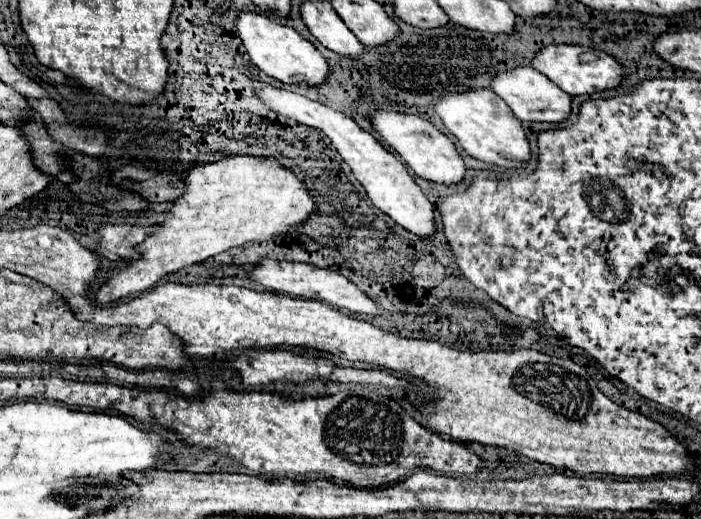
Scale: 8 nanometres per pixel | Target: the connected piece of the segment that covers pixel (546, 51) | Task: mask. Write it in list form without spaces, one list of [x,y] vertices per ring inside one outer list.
[[[548,45],[536,55],[532,67],[544,73],[548,79],[552,79],[568,95],[592,95],[592,93],[616,89],[620,87],[626,75],[620,63],[612,59],[612,55],[580,45]]]

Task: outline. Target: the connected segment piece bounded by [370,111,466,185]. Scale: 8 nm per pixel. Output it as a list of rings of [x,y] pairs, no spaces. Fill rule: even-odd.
[[[376,111],[370,117],[372,127],[384,137],[384,141],[412,167],[412,171],[432,183],[440,185],[456,185],[464,179],[466,175],[466,165],[456,151],[454,143],[440,133],[430,121],[424,121],[422,117],[416,115],[404,115],[404,113],[394,113],[394,111]]]

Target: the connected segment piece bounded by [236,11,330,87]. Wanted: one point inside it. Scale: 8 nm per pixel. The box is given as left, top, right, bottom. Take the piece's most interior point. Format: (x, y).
(279, 51)

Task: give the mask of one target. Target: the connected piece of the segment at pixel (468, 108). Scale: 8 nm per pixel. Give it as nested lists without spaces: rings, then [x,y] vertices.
[[[492,89],[446,95],[436,103],[434,109],[470,157],[506,169],[524,167],[524,163],[530,159],[530,145],[522,123],[516,119],[516,115],[512,115],[512,109]]]

